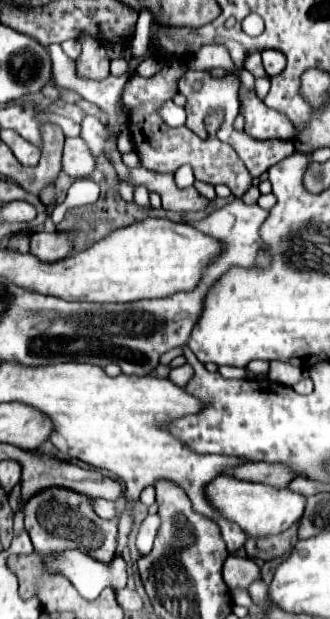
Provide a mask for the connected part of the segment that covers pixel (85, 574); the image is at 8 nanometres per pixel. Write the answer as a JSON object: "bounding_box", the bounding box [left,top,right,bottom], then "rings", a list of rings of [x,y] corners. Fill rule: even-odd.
{"bounding_box":[46,549,128,601],"rings":[[[68,549],[66,553],[46,557],[46,565],[50,571],[70,577],[70,583],[86,601],[94,601],[106,587],[122,589],[128,581],[126,561],[122,557],[114,557],[112,565],[108,567],[82,551]]]}

